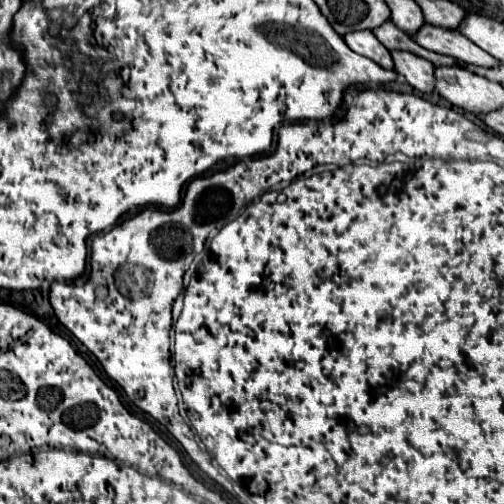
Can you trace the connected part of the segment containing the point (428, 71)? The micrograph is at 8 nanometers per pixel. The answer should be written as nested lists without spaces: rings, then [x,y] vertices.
[[[393,51],[393,61],[395,61],[395,71],[403,75],[413,89],[421,93],[435,93],[435,87],[433,87],[435,65],[431,65],[427,59],[417,57],[409,51]]]

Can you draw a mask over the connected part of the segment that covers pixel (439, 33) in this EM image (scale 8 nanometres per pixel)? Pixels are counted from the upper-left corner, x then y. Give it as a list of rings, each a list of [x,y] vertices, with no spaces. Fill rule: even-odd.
[[[425,23],[413,39],[421,47],[441,55],[449,55],[457,59],[459,63],[471,63],[479,67],[497,67],[497,59],[493,55],[489,55],[487,51],[483,51],[481,47],[477,47],[473,41],[469,41],[465,35],[457,31],[449,31],[449,29],[433,27]]]

